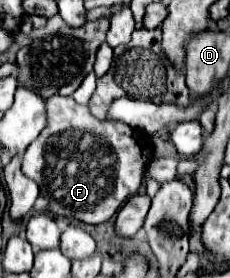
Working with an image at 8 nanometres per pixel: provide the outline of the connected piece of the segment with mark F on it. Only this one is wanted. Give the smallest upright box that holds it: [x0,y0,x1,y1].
[23,95,149,225]

